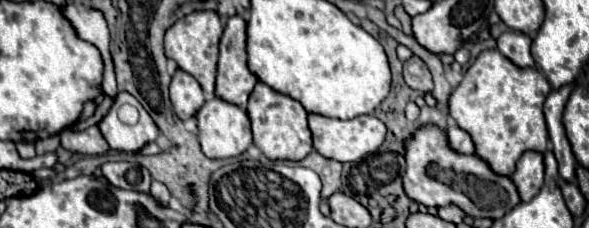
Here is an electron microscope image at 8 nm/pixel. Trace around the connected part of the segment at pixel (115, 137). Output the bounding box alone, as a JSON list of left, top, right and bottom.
[98,91,158,153]

